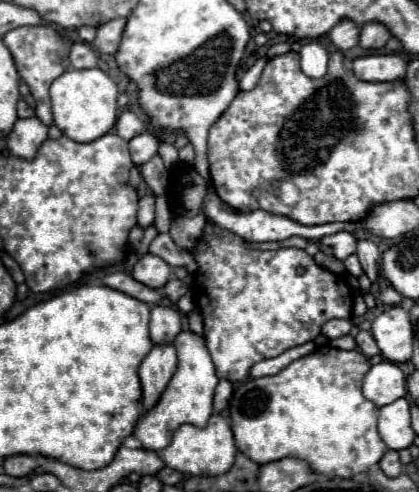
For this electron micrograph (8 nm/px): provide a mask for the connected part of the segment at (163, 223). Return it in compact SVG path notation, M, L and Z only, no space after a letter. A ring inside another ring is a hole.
M158 201L156 203L156 219L154 219L154 225L160 233L166 233L170 229L170 221L172 221L172 215L170 215L170 207L168 203L164 201Z

